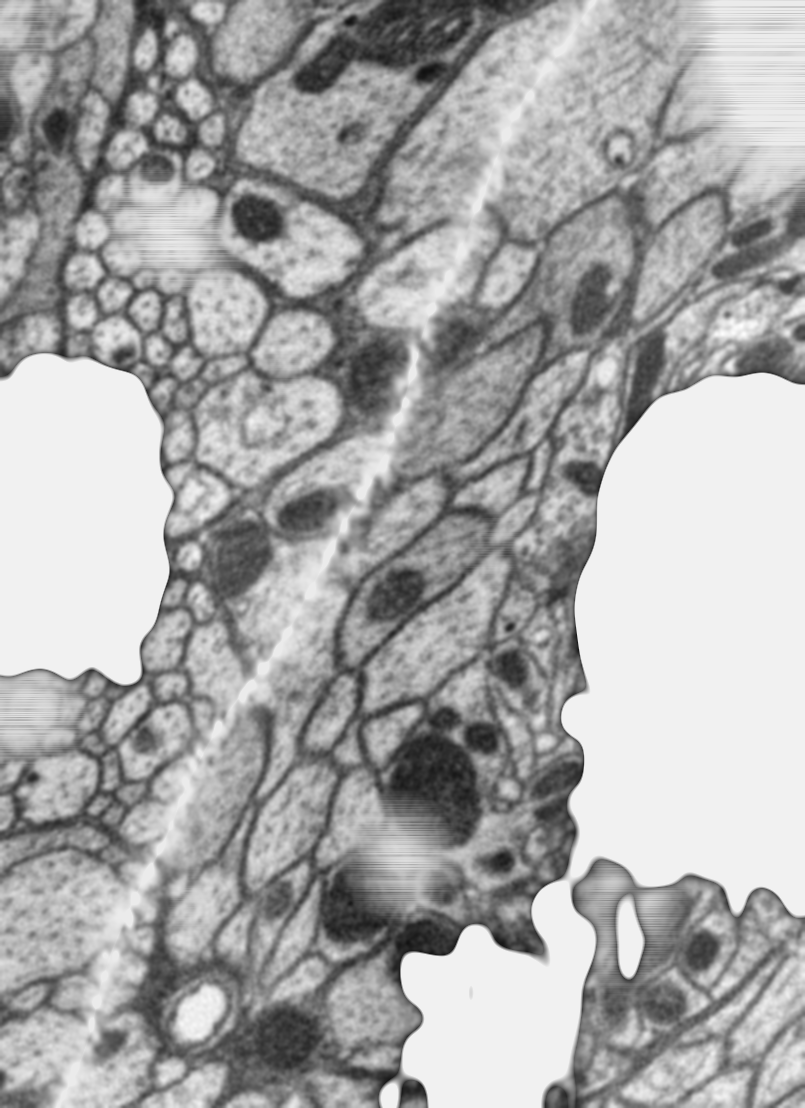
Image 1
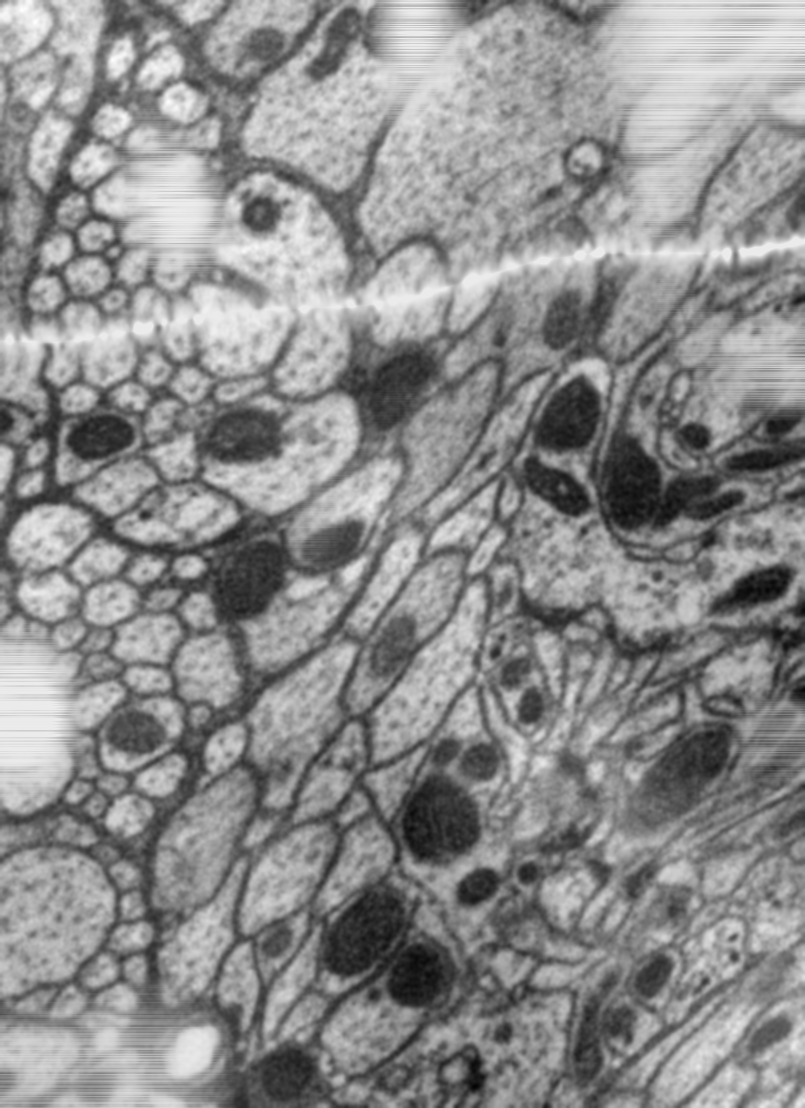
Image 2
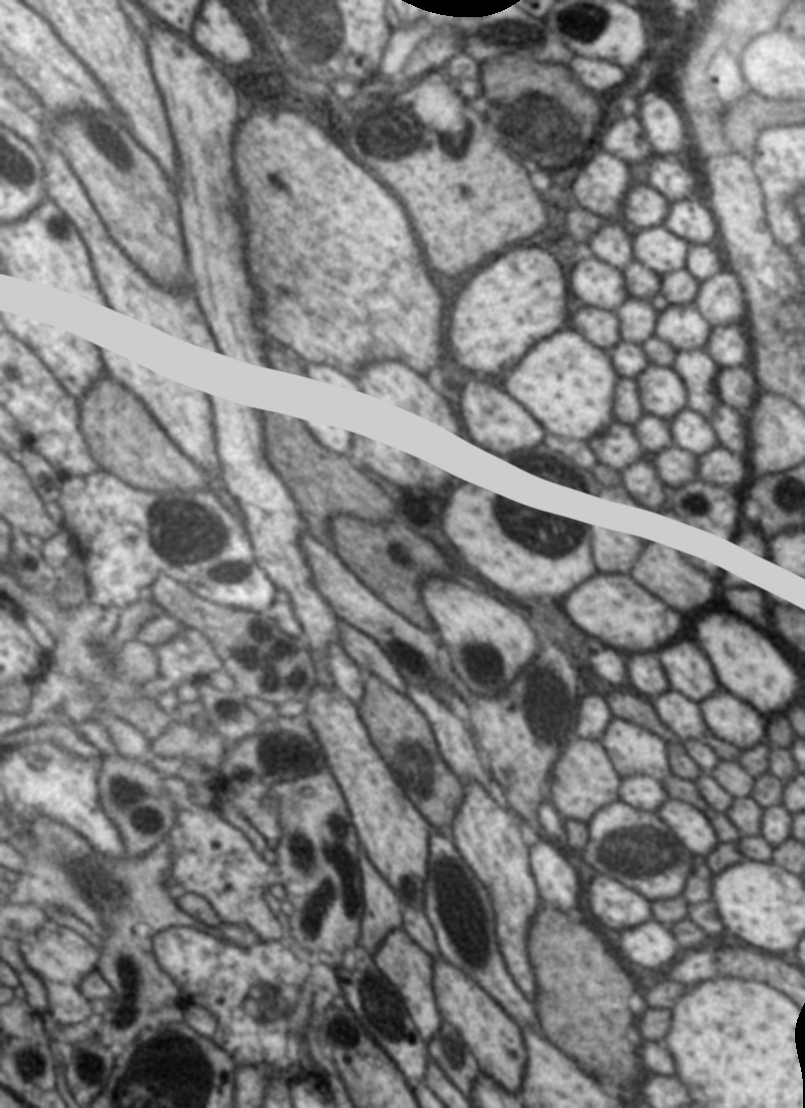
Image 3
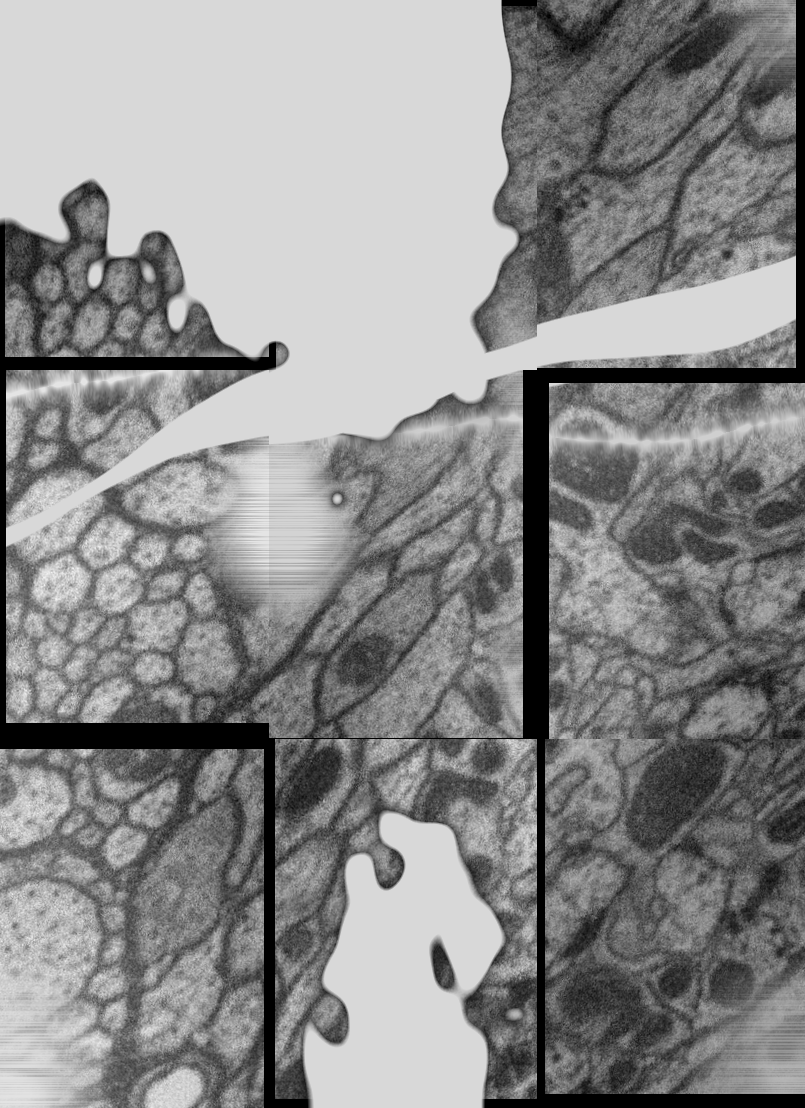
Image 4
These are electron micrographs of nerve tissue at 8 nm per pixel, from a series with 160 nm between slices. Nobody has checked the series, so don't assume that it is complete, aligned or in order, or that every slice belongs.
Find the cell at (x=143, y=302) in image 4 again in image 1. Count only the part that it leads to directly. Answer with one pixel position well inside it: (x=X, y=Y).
(x=174, y=327)

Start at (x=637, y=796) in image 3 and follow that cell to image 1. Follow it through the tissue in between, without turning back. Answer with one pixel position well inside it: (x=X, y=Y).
(x=165, y=687)

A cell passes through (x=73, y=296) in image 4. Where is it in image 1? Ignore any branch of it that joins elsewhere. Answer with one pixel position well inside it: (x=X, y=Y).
(x=113, y=296)

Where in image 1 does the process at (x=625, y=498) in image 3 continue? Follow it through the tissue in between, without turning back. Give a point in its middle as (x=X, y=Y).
(x=177, y=437)

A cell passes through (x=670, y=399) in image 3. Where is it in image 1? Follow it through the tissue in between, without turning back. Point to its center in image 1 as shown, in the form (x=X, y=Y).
(x=147, y=310)

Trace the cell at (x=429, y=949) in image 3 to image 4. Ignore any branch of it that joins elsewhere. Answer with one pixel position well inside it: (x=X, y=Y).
(x=363, y=804)

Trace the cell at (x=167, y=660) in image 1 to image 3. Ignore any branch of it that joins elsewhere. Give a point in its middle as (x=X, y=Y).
(x=631, y=751)

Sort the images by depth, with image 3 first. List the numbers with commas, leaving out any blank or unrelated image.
3, 4, 2, 1

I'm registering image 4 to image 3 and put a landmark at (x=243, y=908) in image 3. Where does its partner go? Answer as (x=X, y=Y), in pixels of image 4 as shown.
(x=530, y=835)

